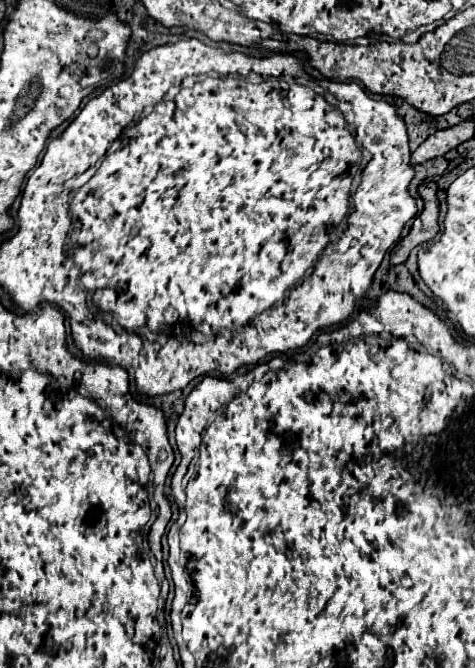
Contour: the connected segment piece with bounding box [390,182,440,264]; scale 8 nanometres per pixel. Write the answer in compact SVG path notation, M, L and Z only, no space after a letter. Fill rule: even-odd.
M426 182L418 188L420 196L424 198L424 210L420 212L420 216L414 220L412 224L412 230L406 238L402 238L402 242L398 242L394 248L392 248L392 254L390 254L390 262L392 264L402 264L406 262L408 254L432 240L438 232L440 232L440 226L438 226L438 214L440 214L440 208L438 208L438 184L436 182Z

